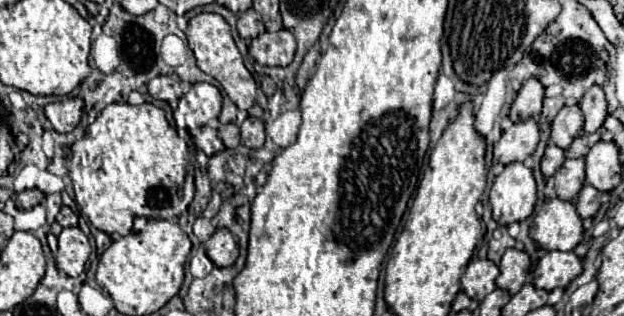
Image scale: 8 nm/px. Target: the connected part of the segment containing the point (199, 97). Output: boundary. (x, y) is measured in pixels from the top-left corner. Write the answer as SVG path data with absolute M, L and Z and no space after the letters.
M193 83L191 91L179 99L175 123L179 129L203 127L221 113L221 91L209 83Z

